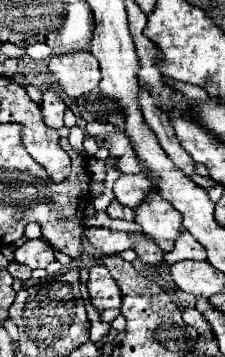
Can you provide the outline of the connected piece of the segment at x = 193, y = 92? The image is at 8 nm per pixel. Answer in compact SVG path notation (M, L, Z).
M163 76L163 81L169 86L173 86L175 89L183 92L189 98L193 100L205 101L208 98L208 94L199 86L179 82L176 80L169 80L169 77Z

